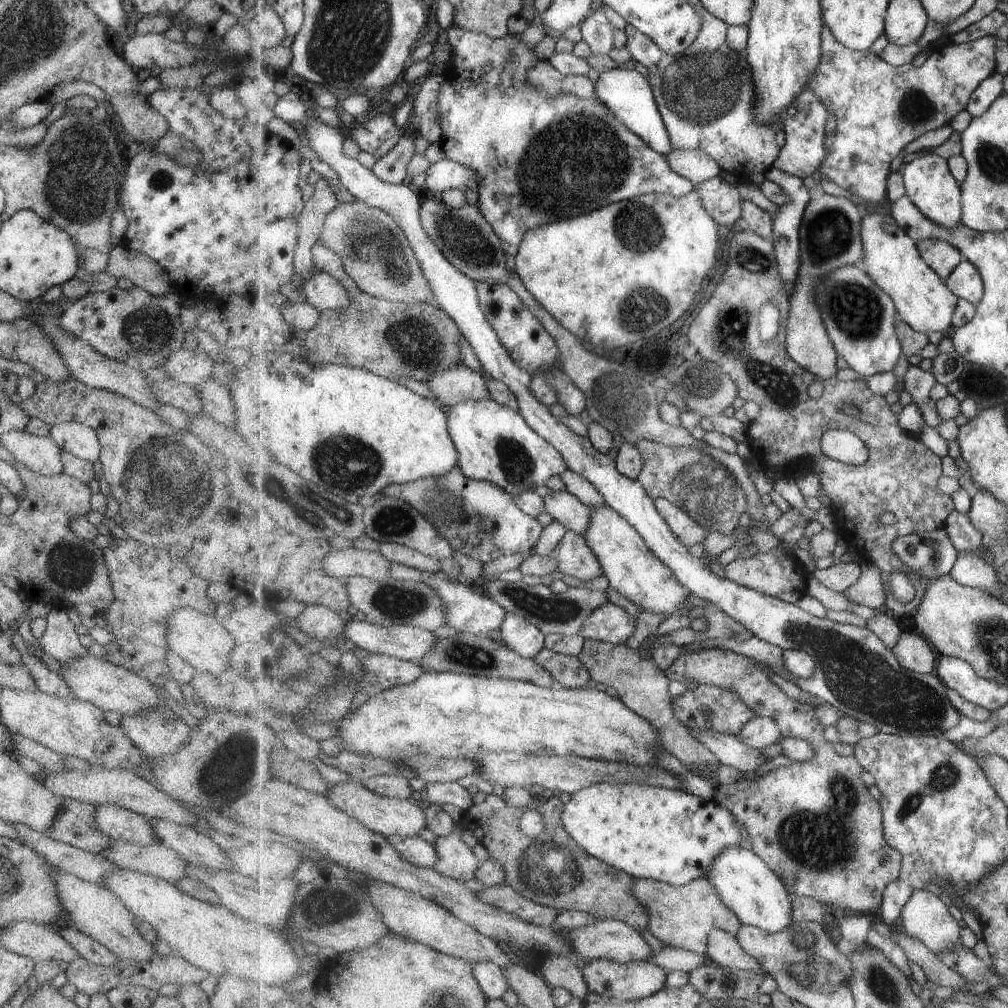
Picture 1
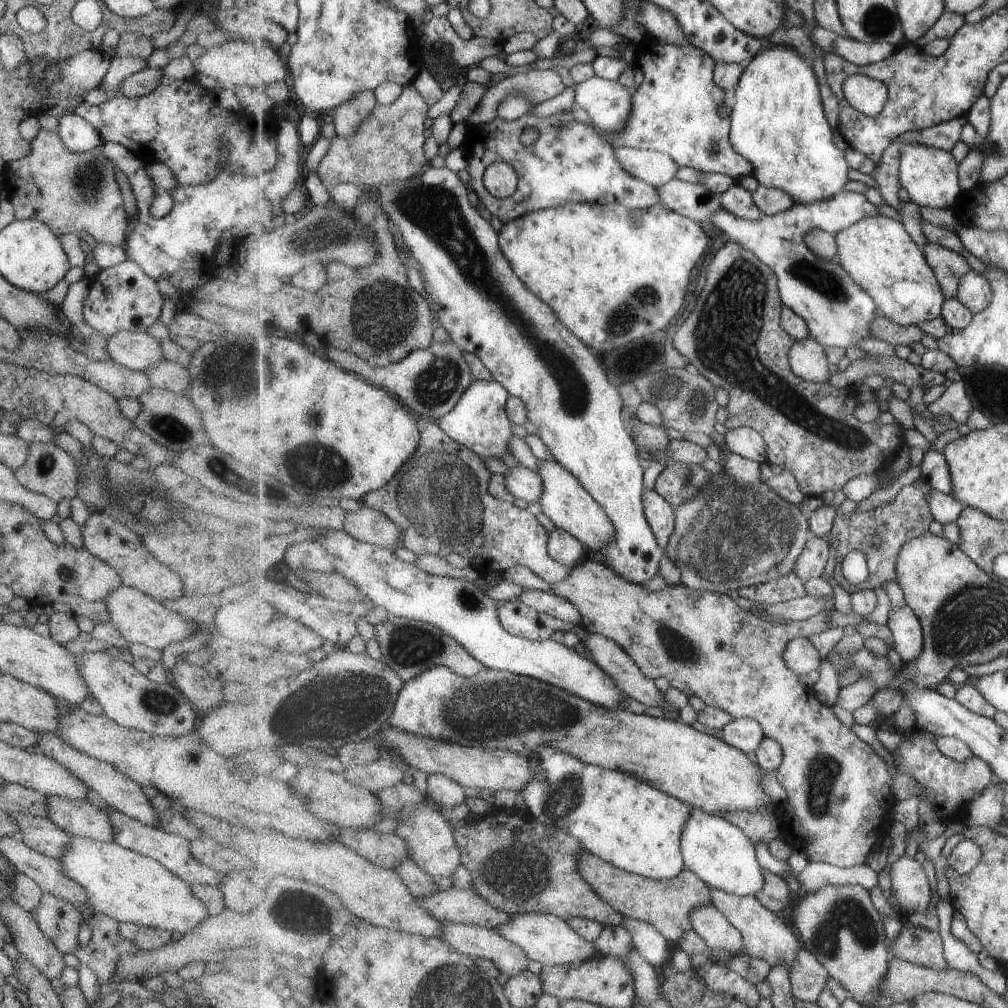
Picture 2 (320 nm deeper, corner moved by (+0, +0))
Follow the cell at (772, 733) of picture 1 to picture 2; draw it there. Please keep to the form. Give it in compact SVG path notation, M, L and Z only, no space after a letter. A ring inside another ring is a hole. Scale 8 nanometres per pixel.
M744 717L731 722L722 732L722 740L747 754L754 754L765 740L761 722Z

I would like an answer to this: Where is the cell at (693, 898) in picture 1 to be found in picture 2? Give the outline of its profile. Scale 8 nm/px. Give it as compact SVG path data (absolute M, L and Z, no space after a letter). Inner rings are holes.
M587 851L581 854L579 872L597 890L599 896L615 906L623 915L655 926L669 941L679 945L681 938L687 932L695 930L691 922L691 912L695 912L695 908L701 908L701 906L713 905L710 886L695 872L688 869L683 870L673 879L651 879L616 868Z

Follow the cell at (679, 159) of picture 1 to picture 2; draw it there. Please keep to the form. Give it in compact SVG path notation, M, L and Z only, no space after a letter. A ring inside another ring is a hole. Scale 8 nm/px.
M622 147L615 154L623 162L623 168L627 168L635 178L641 178L653 186L668 184L675 179L680 168L675 158L663 152Z

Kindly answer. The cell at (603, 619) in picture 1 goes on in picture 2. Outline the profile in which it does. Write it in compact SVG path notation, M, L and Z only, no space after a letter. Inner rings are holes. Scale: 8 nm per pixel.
M527 589L521 594L520 600L527 606L531 606L539 612L545 612L554 618L559 618L563 622L569 622L575 626L582 624L583 614L579 612L576 604L557 596L556 593Z

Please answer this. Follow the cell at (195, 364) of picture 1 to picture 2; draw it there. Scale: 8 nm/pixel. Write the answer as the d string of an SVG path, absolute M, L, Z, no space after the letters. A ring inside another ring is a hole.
M121 330L104 340L95 338L92 341L107 350L110 360L131 371L145 371L163 360L159 339L151 338L146 332L129 333Z

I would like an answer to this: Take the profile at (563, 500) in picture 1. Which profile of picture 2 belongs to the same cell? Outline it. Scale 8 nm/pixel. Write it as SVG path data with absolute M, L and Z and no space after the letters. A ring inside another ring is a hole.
M523 465L511 467L505 476L509 490L517 496L517 499L523 499L527 503L539 503L539 498L543 496L545 490L545 482L538 472Z

